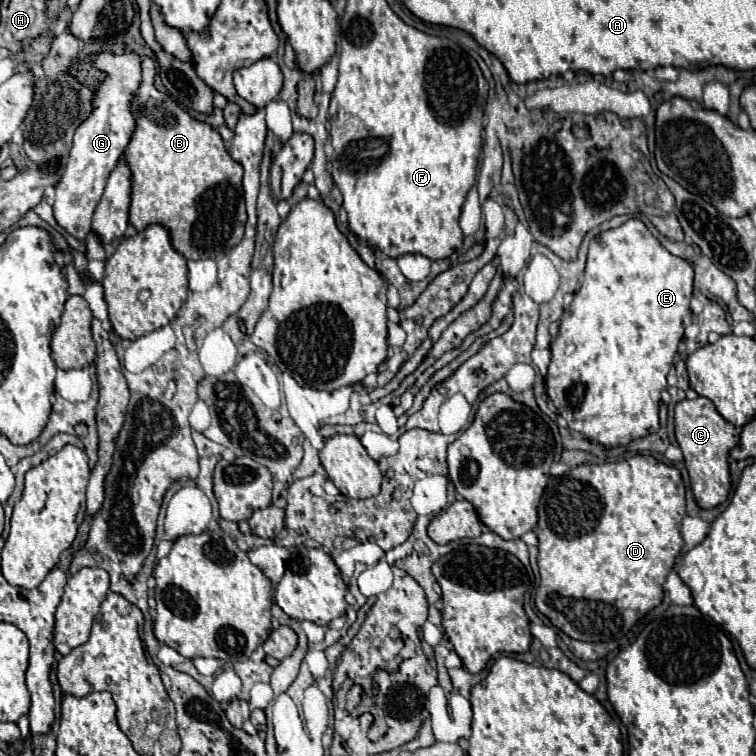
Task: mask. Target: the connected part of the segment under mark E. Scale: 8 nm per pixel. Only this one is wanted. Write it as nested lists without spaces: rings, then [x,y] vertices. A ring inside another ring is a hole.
[[[640,219],[600,233],[590,241],[586,273],[574,301],[560,321],[560,333],[550,345],[552,361],[546,375],[546,393],[570,431],[582,433],[606,449],[628,445],[658,431],[660,393],[684,331],[692,323],[690,297],[694,270],[688,261],[668,253]]]

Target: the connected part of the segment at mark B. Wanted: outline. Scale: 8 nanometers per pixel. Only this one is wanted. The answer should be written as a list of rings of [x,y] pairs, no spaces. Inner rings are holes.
[[[144,59],[144,79],[132,97],[132,113],[136,119],[134,133],[122,159],[132,171],[130,193],[130,225],[144,231],[148,225],[162,225],[170,233],[172,247],[186,259],[214,259],[222,251],[240,243],[244,235],[244,197],[242,197],[242,169],[228,155],[220,135],[208,125],[192,119],[168,95],[154,87],[154,61]]]

